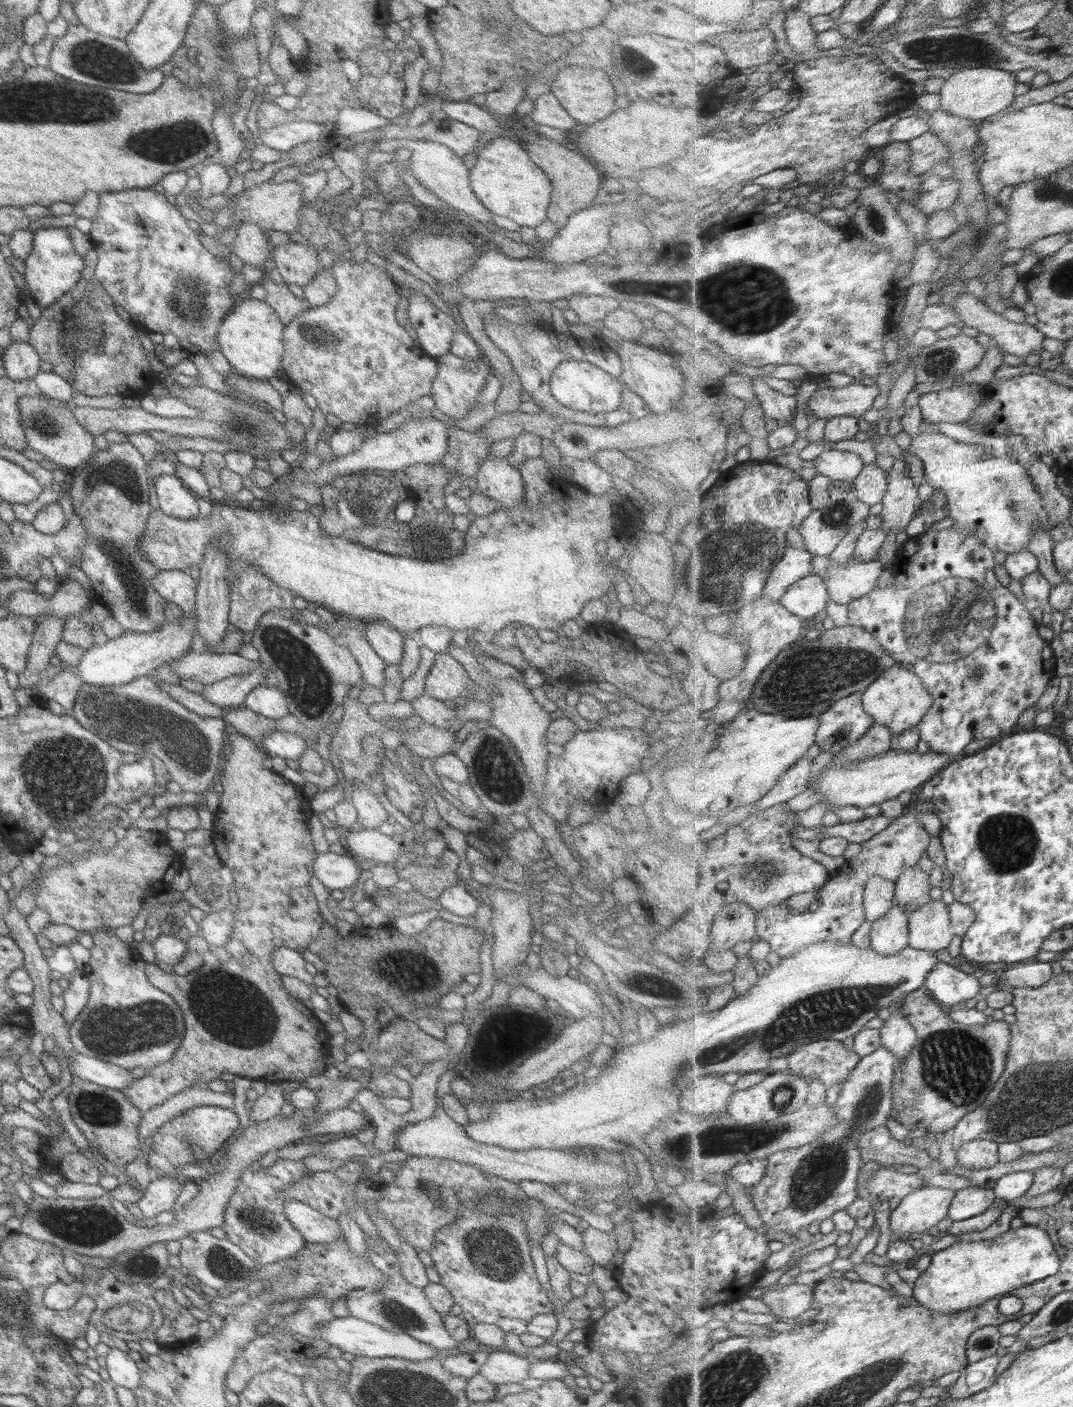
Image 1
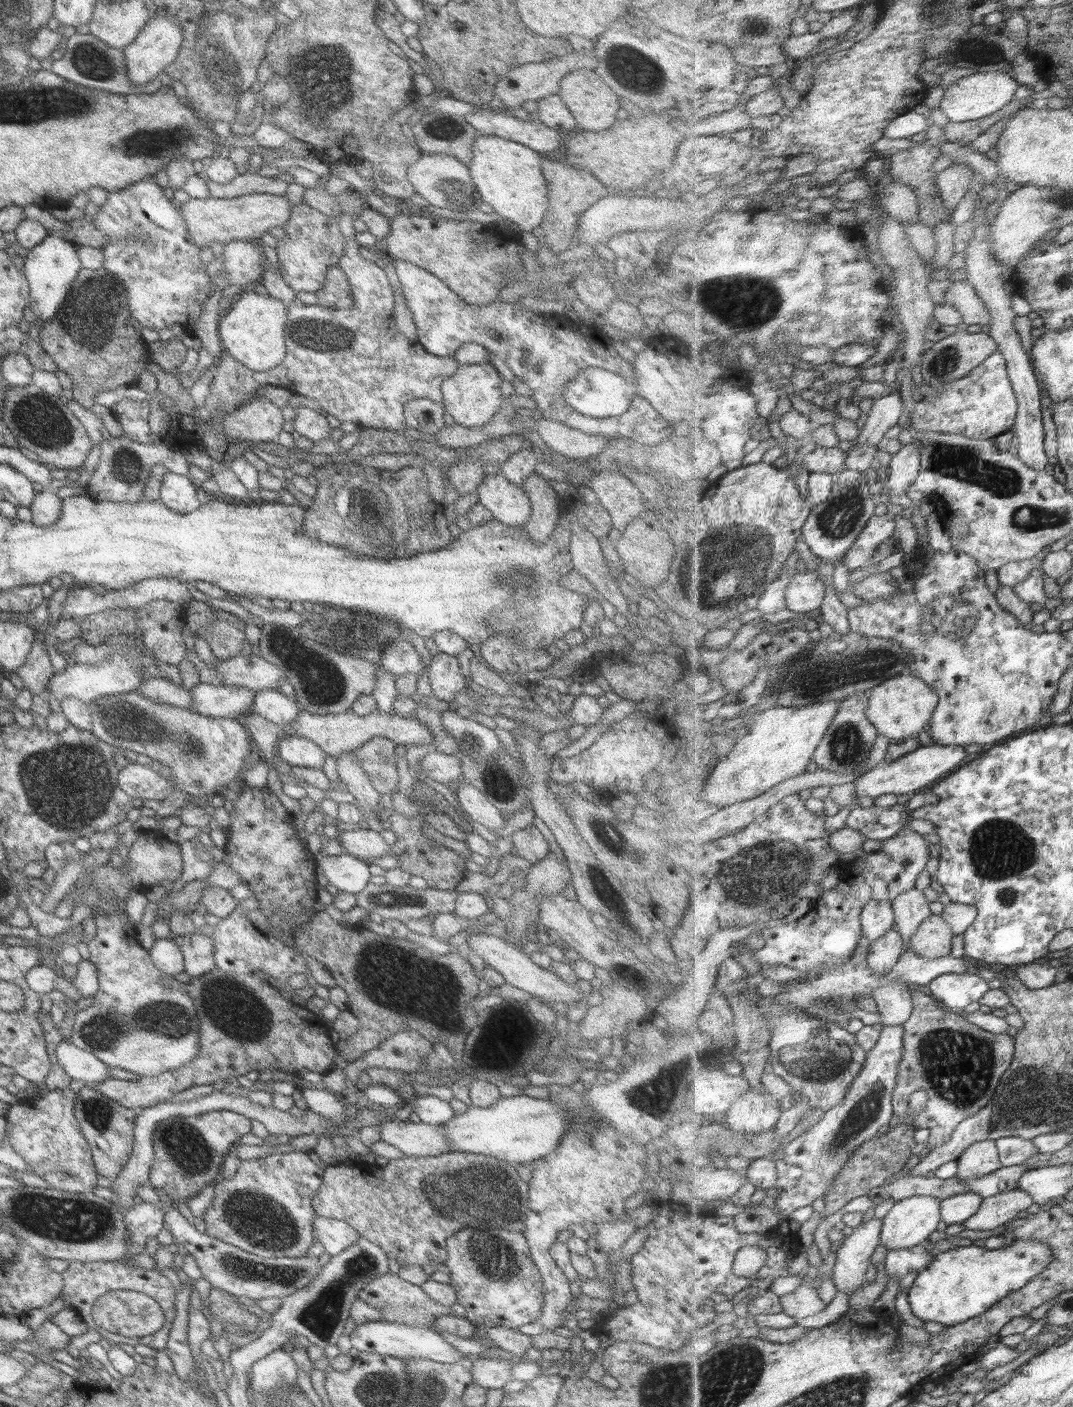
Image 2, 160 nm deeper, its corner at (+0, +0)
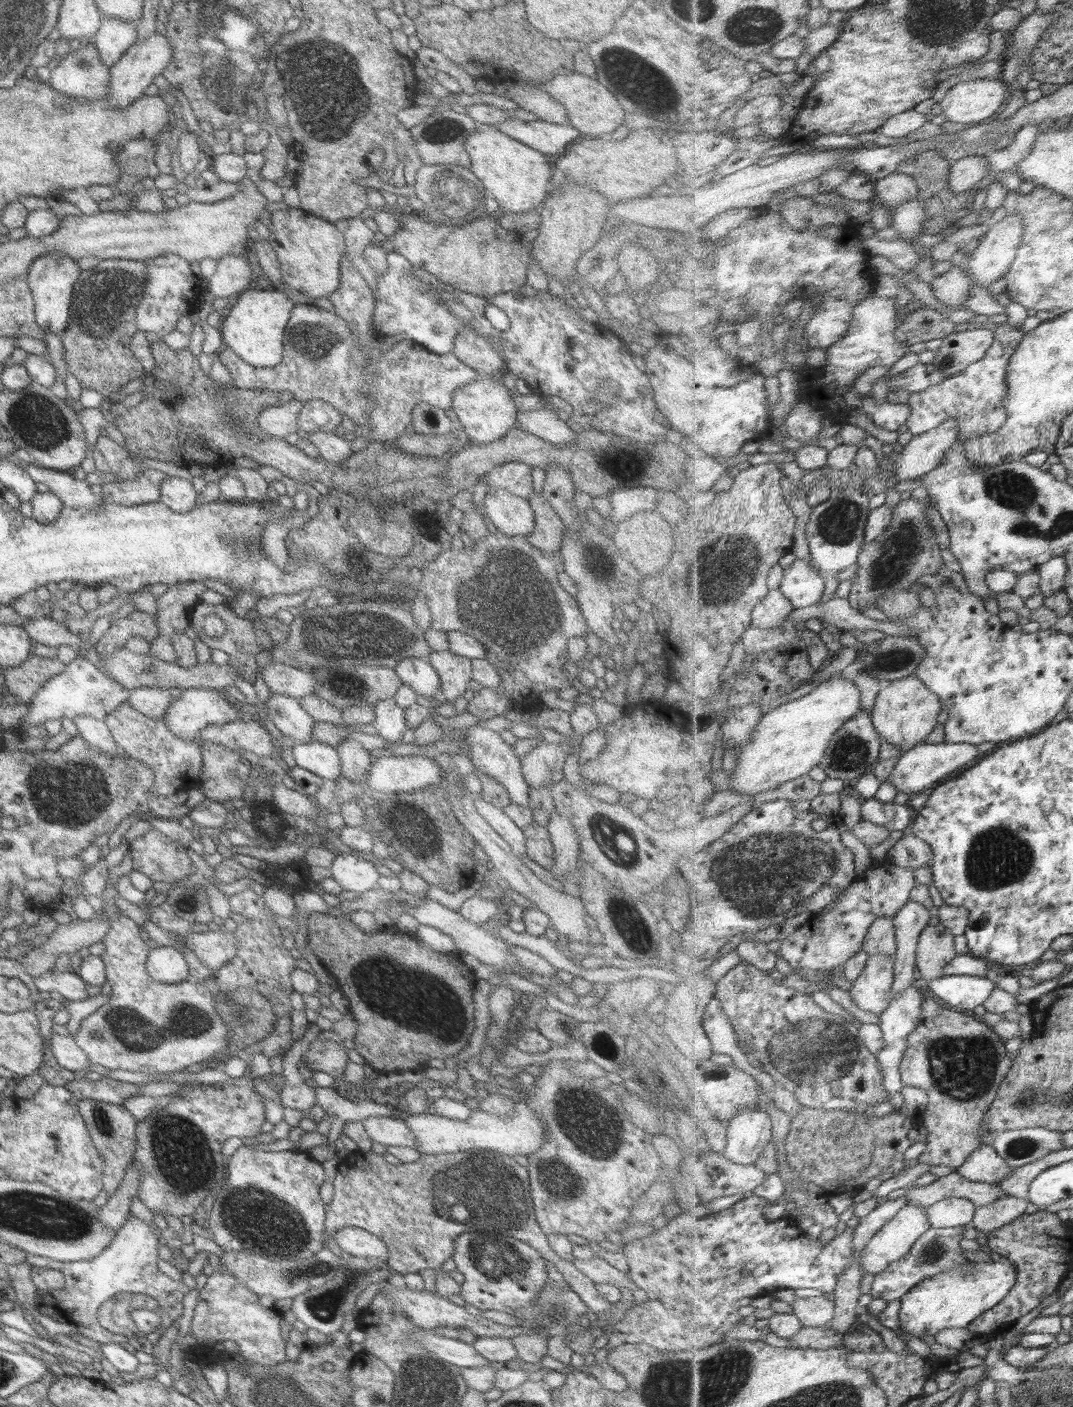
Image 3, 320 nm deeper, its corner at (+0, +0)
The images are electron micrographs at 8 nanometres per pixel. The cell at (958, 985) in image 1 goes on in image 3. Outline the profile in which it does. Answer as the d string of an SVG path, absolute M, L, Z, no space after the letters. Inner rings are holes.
M944 976L928 984L946 1006L968 1013L985 1004L997 987L995 982L982 976Z

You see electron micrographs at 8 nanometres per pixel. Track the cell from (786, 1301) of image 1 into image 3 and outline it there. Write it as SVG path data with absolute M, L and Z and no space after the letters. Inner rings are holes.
M822 1296L796 1298L791 1306L793 1306L793 1315L801 1320L804 1327L829 1325L836 1308L834 1301Z

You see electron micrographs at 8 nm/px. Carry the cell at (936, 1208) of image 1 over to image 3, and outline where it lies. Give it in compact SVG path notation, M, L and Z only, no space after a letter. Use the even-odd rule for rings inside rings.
M908 1204L862 1250L862 1275L876 1276L887 1270L890 1264L905 1257L927 1230L931 1230L927 1208Z

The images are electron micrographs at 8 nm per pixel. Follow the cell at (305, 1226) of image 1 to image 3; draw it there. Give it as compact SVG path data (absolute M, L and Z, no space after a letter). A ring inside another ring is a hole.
M344 1227L333 1232L331 1239L339 1248L341 1256L350 1254L352 1257L370 1258L371 1260L376 1258L386 1262L387 1248L383 1246L379 1238L375 1238L365 1230Z

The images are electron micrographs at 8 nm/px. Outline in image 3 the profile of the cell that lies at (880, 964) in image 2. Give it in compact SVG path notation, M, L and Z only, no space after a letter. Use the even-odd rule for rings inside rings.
M890 954L870 956L861 976L851 984L850 993L861 1010L881 1015L890 1005L895 982L896 958Z

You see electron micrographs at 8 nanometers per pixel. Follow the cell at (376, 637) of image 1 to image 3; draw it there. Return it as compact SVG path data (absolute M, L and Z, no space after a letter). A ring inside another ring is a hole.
M404 658L394 665L393 672L399 677L401 685L411 688L415 695L427 699L438 697L439 677L427 659Z

